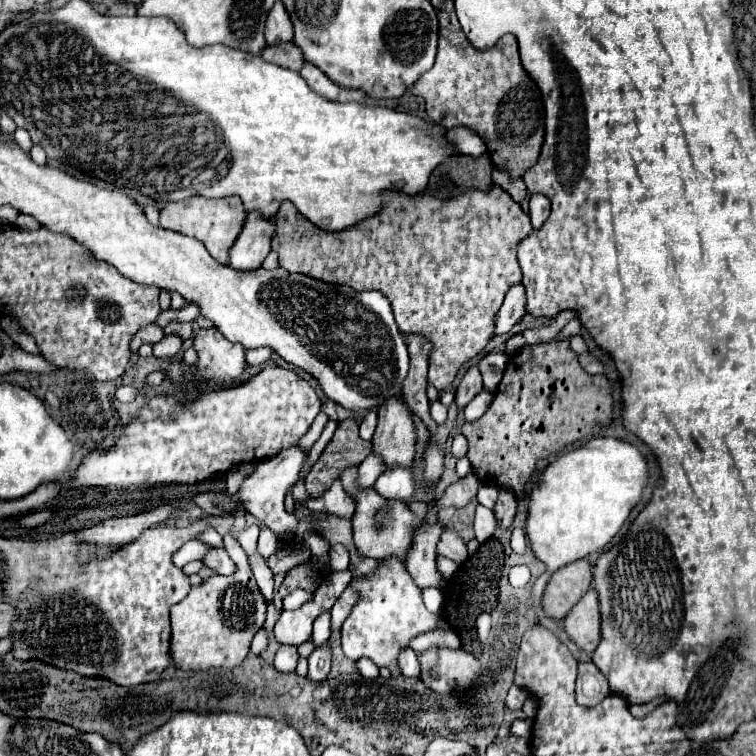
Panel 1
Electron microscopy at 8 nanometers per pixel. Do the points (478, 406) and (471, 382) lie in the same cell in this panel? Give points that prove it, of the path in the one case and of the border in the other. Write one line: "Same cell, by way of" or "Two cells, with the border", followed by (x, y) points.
Two cells, with the border (463, 410), (473, 400), (473, 397), (475, 397), (477, 393), (480, 393), (484, 388)

